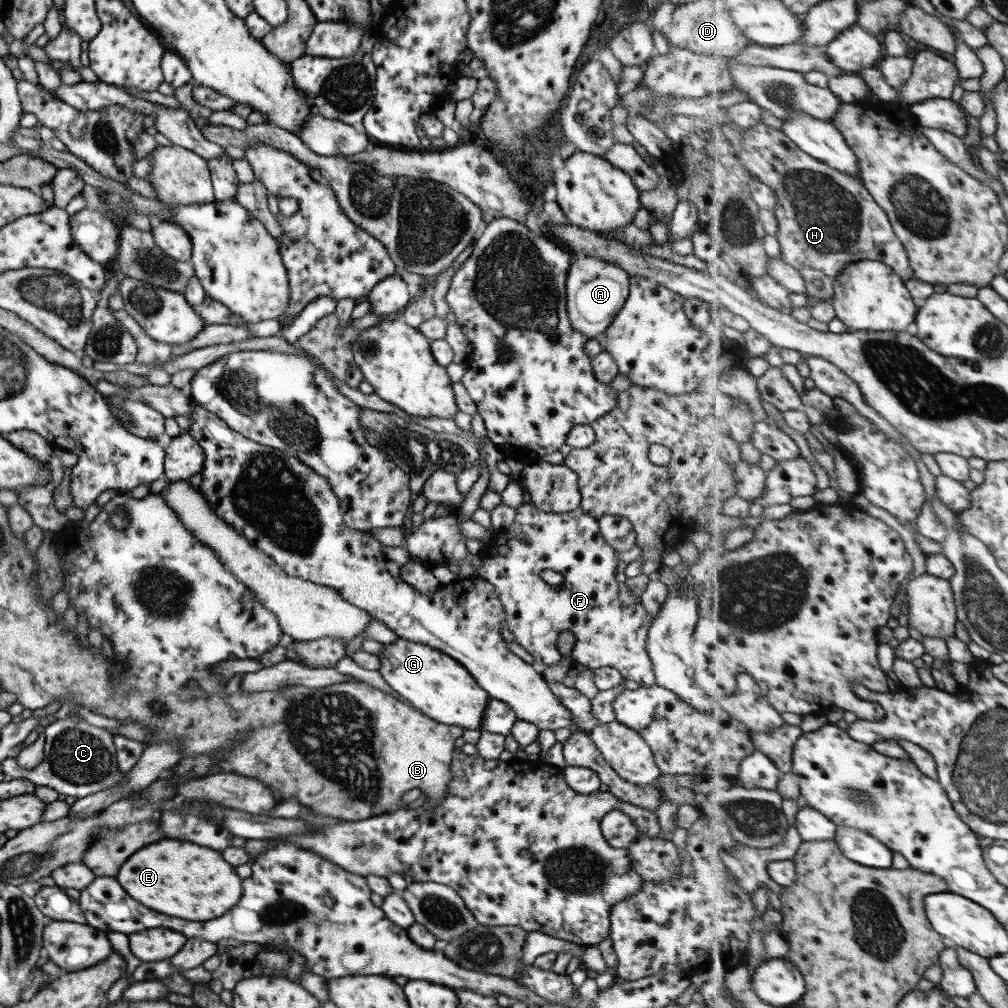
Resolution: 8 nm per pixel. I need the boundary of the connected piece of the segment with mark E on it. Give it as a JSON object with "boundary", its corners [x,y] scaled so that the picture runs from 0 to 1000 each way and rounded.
{"boundary":[[[159,833],[139,841],[123,855],[114,870],[139,897],[192,915],[206,915],[224,907],[241,886],[240,872],[216,845],[177,833]]]}

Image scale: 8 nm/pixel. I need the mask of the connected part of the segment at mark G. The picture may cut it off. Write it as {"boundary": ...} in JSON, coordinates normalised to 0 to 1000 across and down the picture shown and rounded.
{"boundary":[[[397,632],[382,639],[381,645],[374,650],[377,651],[375,667],[383,679],[407,695],[415,706],[437,718],[478,725],[475,719],[486,691],[451,653],[421,638]]]}

